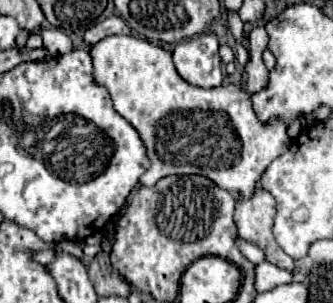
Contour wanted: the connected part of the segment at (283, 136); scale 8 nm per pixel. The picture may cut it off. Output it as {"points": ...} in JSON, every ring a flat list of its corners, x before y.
{"points":[[108,36,90,48,90,56,94,64,94,82,106,86,114,110,136,128,146,146,150,168,140,178,142,186,154,186,164,176,200,174,230,194,250,198,266,166,282,156,292,144,292,138,286,134,288,126,280,118,270,118,268,122,258,120,252,108,252,94,246,94,242,84,226,84,208,90,192,86,176,72,172,54,148,40,134,36]]}

